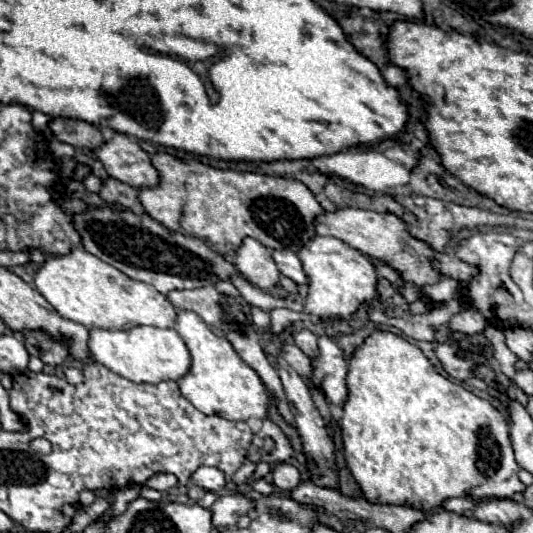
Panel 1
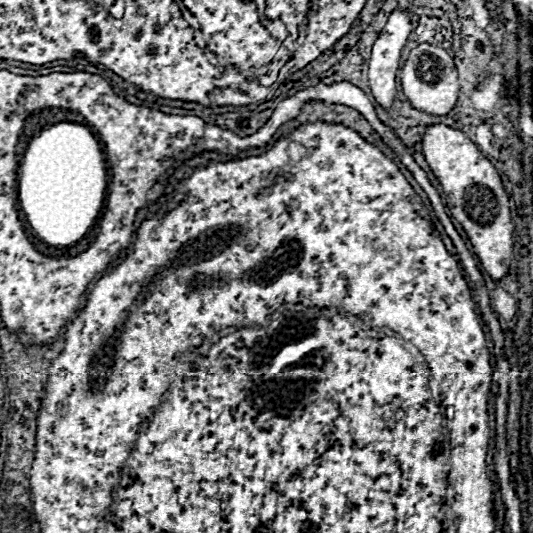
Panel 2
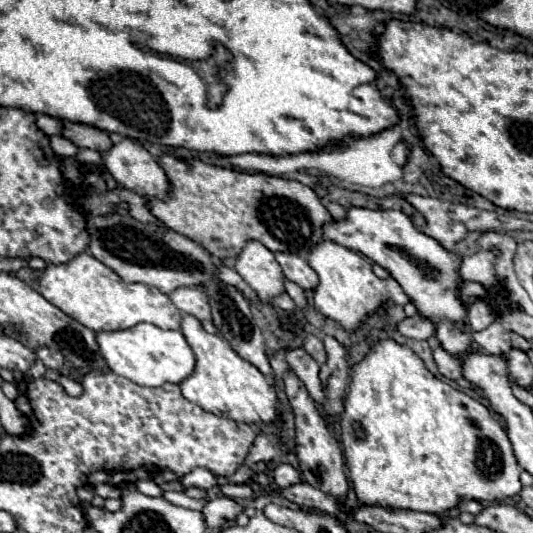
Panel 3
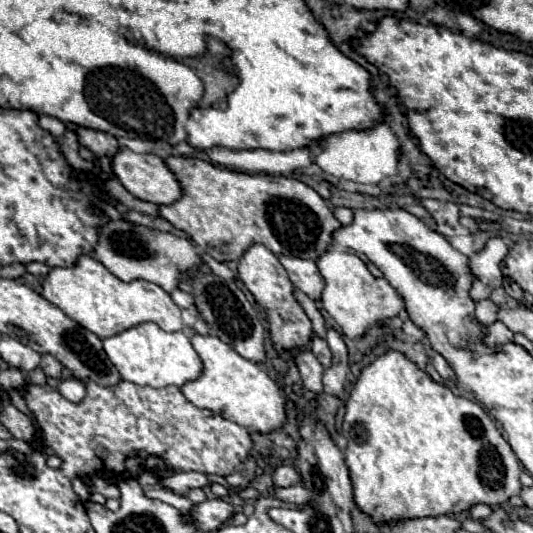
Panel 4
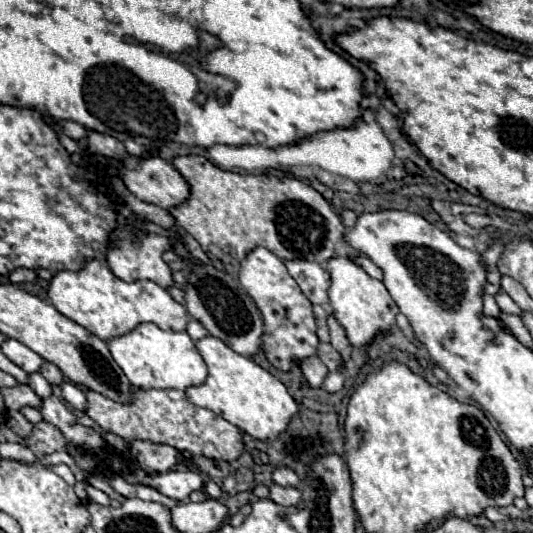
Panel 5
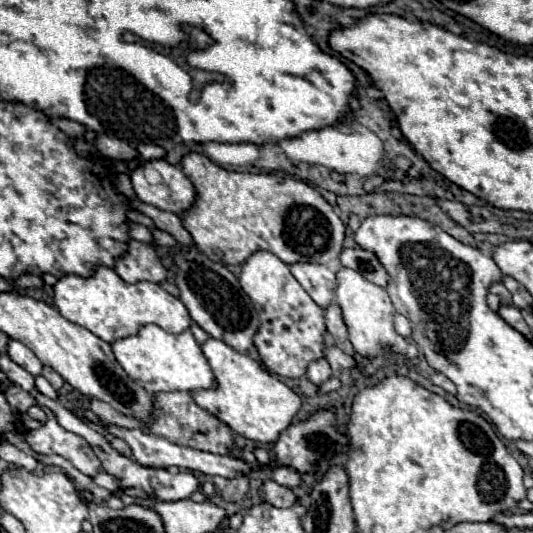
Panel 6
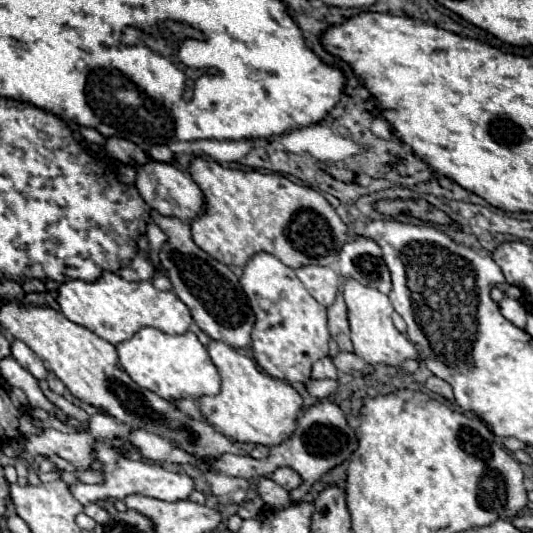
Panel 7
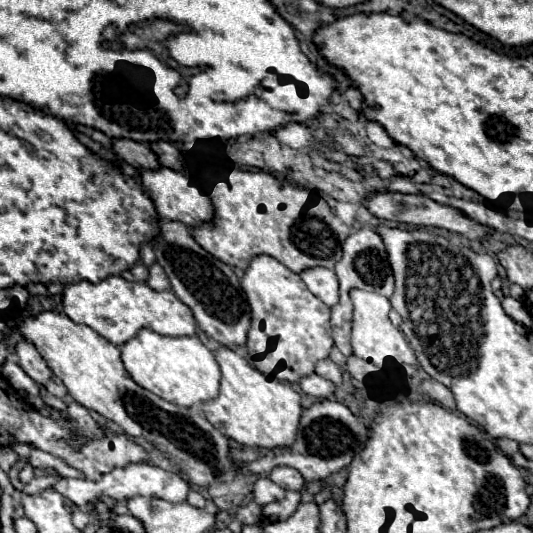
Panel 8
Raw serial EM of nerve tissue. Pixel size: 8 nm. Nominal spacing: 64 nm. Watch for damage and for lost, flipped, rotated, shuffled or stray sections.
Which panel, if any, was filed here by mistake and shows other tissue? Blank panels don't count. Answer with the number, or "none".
2

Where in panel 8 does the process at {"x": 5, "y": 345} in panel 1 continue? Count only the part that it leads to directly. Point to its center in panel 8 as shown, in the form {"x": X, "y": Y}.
{"x": 33, "y": 364}

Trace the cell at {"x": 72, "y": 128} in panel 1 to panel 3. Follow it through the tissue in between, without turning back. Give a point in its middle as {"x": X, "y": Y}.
{"x": 84, "y": 136}

